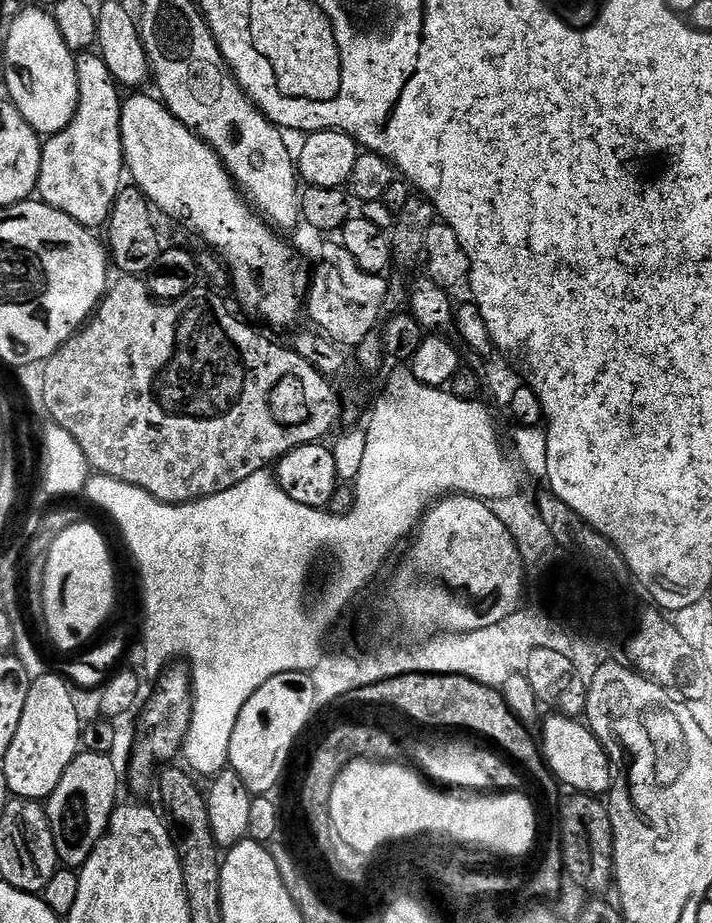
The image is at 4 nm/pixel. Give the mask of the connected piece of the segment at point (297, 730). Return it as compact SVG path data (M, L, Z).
M287 672L286 674L274 674L270 682L262 682L258 690L242 706L242 714L238 714L238 722L234 722L234 734L230 734L229 765L236 771L238 778L246 782L246 786L254 794L268 794L272 787L284 776L284 767L292 756L292 747L296 739L304 732L304 727L312 720L312 715L318 712L315 704L314 680L307 672Z

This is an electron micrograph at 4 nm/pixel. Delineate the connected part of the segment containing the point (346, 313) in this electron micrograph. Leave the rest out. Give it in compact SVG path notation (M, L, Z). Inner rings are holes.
M324 244L320 248L320 261L312 272L312 285L309 283L306 288L306 316L335 344L348 350L355 349L373 335L381 323L380 311L385 311L390 291L389 281L386 281L384 276L362 270L343 244Z

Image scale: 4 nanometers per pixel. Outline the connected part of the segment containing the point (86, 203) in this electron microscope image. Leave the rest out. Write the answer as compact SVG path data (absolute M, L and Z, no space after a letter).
M95 51L76 56L78 106L74 118L42 144L42 166L38 174L38 196L54 210L74 218L82 227L96 230L107 225L112 203L125 179L122 150L121 85L110 74L110 66Z

